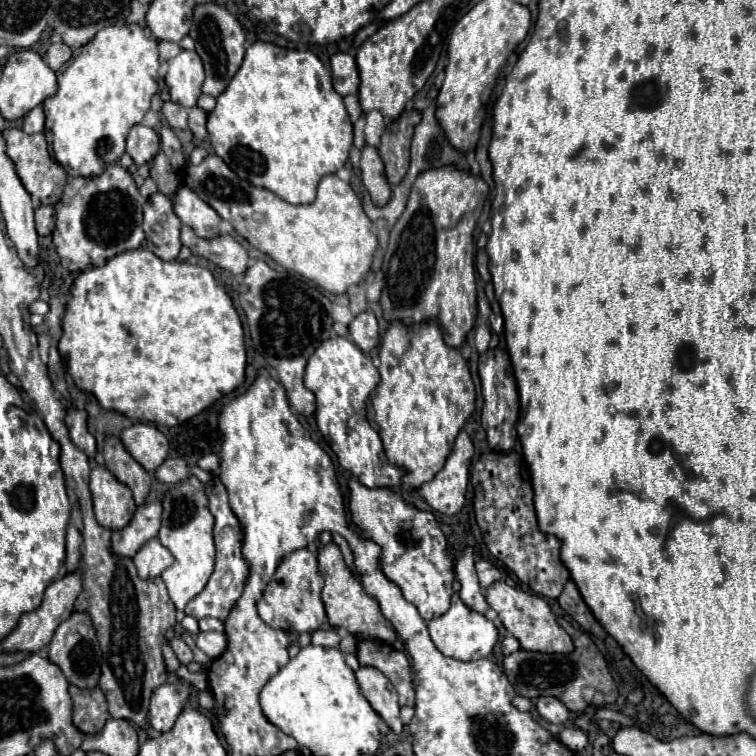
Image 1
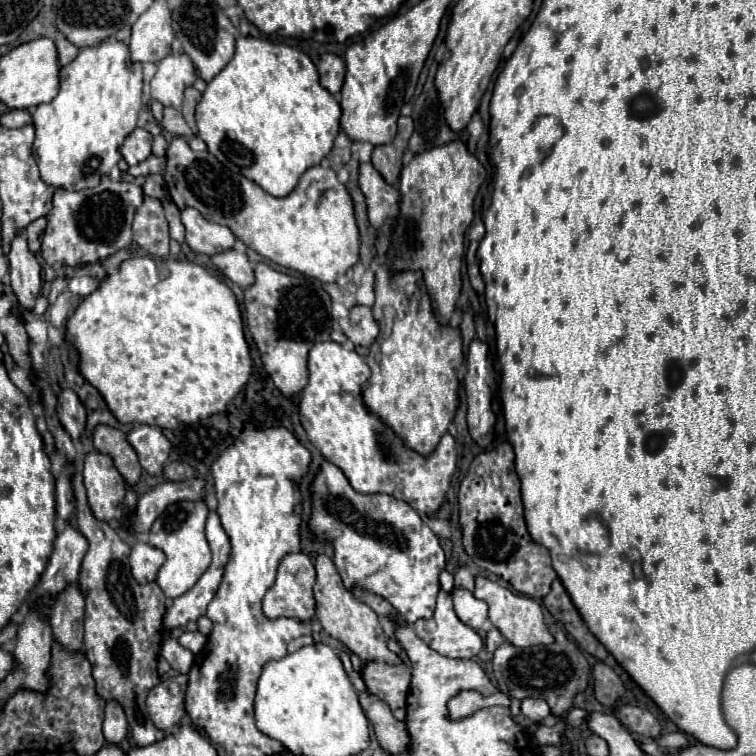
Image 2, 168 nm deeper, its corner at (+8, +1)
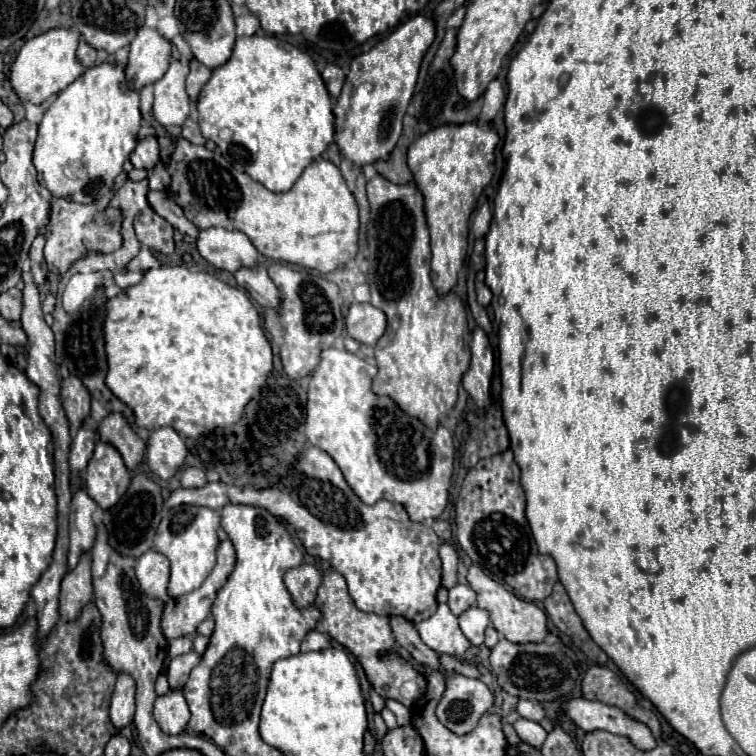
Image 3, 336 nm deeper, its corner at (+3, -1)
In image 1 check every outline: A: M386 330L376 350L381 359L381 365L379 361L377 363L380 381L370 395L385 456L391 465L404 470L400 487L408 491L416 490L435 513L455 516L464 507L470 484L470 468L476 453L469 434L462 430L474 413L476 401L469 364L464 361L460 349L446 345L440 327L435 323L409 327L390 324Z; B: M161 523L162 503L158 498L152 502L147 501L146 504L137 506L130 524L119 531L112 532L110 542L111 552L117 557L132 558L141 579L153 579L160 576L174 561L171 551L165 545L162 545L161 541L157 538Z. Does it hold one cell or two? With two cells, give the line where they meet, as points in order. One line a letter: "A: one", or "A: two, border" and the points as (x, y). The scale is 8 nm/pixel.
A: two, border (462, 430), (454, 438), (452, 449), (442, 467), (417, 491)
B: two, border (156, 536), (147, 540), (131, 557)

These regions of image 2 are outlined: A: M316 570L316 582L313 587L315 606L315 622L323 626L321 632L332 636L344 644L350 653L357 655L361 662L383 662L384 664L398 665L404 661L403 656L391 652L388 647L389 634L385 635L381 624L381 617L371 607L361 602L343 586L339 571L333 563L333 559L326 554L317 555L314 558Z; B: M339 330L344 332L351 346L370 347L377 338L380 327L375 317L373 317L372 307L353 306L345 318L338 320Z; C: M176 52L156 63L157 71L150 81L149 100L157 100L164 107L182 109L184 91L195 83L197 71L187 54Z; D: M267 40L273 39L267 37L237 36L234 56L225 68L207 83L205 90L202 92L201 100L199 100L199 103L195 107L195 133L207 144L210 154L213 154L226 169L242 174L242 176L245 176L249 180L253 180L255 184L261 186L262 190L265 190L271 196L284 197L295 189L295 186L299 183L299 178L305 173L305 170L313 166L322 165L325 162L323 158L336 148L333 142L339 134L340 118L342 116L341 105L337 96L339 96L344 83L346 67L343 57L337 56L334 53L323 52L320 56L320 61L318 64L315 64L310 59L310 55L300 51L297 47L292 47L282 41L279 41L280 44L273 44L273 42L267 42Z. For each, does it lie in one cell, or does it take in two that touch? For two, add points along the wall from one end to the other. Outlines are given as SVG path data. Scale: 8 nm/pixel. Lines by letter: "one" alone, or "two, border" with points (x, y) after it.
A: one
B: one
C: one
D: two, border (317, 64), (319, 82), (331, 94), (336, 96)

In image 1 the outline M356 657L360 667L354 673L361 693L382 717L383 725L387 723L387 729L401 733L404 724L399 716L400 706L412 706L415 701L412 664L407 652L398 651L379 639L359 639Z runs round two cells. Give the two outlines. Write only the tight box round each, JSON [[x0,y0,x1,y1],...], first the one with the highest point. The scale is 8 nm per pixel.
[[356,639,415,706],[354,665,404,733]]

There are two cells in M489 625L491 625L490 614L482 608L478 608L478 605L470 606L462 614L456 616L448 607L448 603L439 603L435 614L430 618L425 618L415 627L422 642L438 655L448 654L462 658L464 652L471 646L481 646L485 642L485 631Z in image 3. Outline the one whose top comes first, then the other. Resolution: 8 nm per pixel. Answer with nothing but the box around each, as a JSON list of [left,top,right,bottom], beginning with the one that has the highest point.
[[415,603,473,658],[458,605,491,647]]

